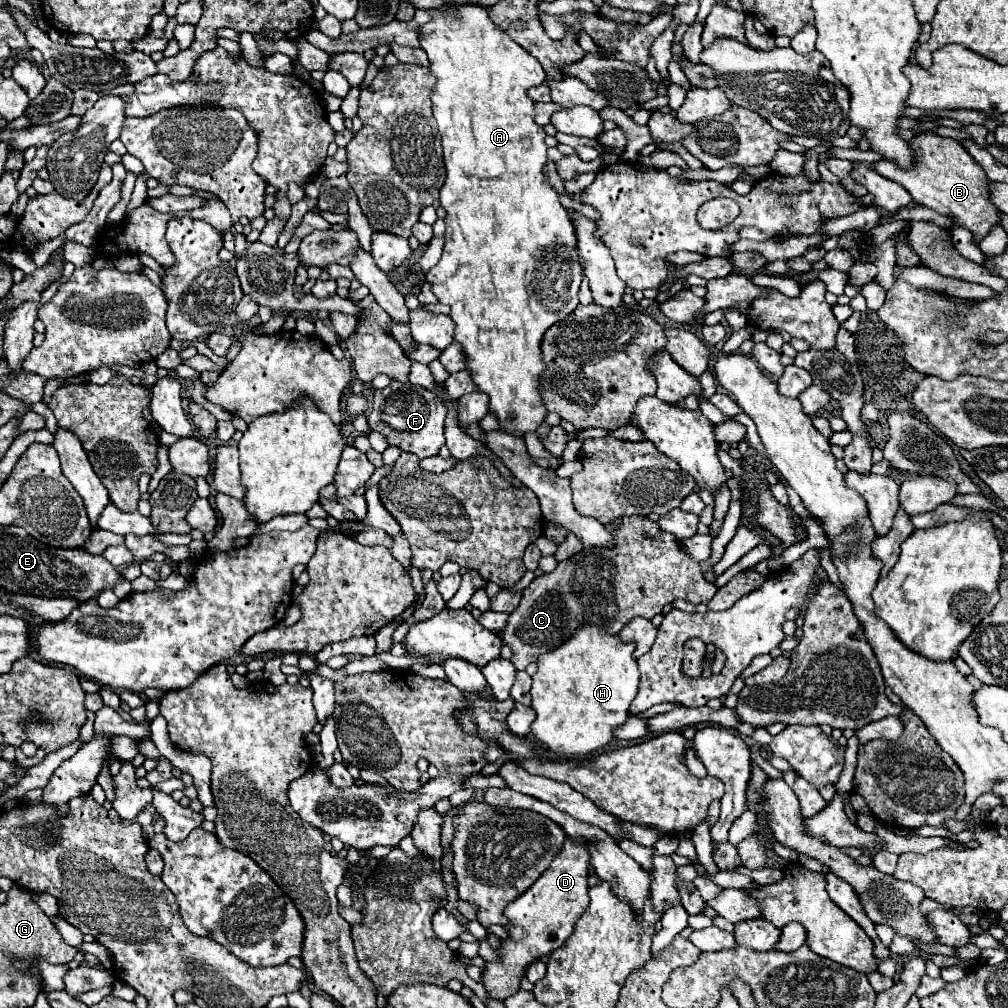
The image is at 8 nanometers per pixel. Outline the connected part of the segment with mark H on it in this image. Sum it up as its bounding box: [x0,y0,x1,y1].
[532,623,640,757]

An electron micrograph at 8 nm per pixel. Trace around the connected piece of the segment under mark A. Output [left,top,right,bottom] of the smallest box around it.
[420,3,582,431]

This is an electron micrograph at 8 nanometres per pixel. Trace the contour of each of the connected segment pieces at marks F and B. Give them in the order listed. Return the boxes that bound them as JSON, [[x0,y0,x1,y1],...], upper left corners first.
[[368,381,446,459],[872,133,1000,243]]

